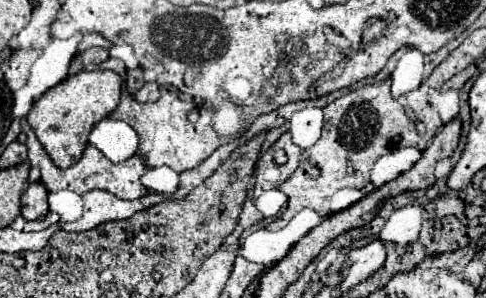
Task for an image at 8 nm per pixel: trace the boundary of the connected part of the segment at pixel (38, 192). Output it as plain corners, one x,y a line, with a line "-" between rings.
30,183
22,193
22,217
26,221
36,221
48,213
48,191
42,183

